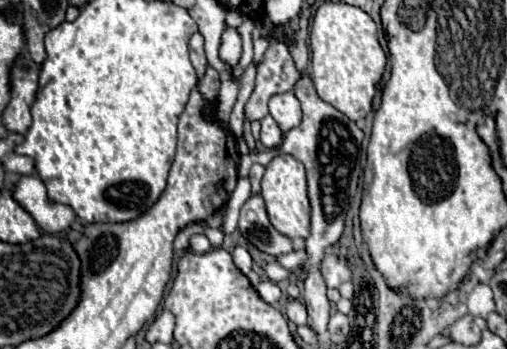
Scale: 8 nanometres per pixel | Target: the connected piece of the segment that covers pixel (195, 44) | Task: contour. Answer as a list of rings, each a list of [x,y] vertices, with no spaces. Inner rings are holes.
[[[195,33],[189,41],[189,55],[191,55],[191,63],[193,63],[195,71],[199,73],[199,77],[203,77],[207,59],[205,59],[205,51],[203,51],[203,37],[199,33]]]

